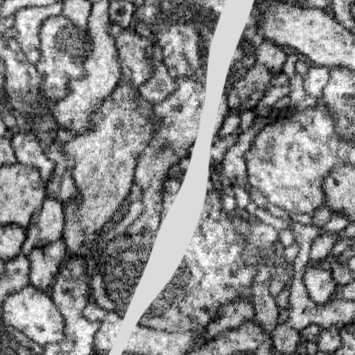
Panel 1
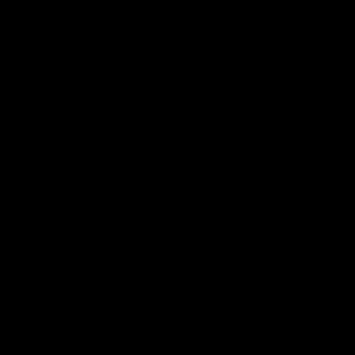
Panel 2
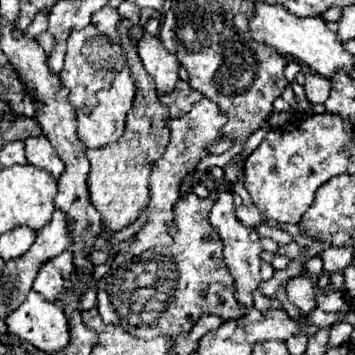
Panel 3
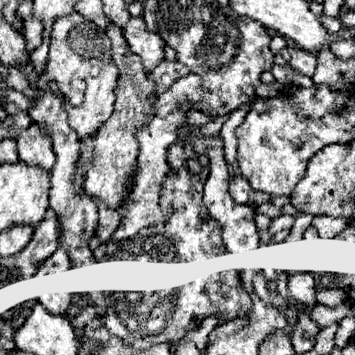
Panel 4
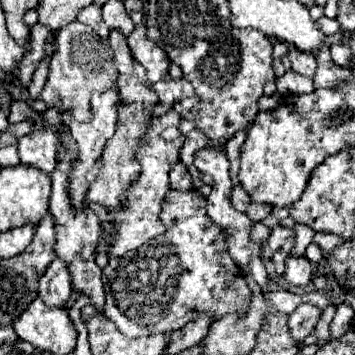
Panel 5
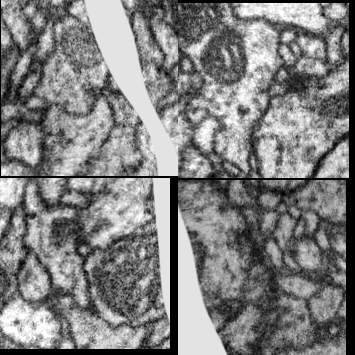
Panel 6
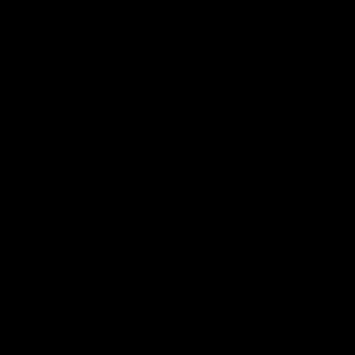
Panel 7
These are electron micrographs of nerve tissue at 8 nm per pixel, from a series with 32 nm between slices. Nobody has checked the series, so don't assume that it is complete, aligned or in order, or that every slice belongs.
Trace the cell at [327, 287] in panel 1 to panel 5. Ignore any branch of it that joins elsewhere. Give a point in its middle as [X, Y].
[298, 271]

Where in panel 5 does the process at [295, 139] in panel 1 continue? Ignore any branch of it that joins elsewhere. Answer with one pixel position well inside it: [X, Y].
[283, 147]

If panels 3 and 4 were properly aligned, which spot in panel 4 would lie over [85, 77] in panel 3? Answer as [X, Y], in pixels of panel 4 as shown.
[71, 64]

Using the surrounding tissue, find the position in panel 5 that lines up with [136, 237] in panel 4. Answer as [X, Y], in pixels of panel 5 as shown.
[139, 250]

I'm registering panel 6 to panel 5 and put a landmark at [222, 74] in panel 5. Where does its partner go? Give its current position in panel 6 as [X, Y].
[228, 63]

